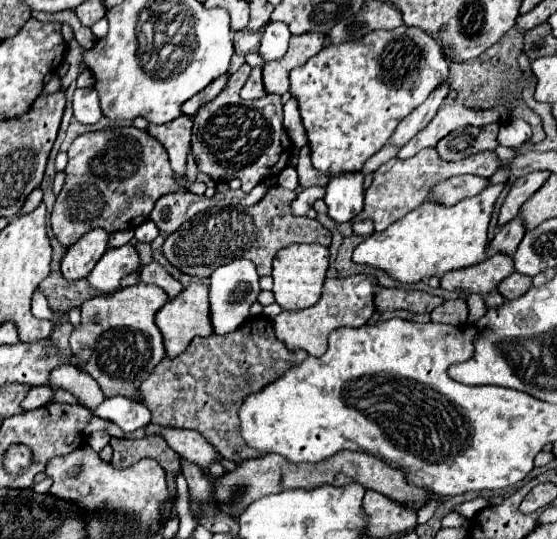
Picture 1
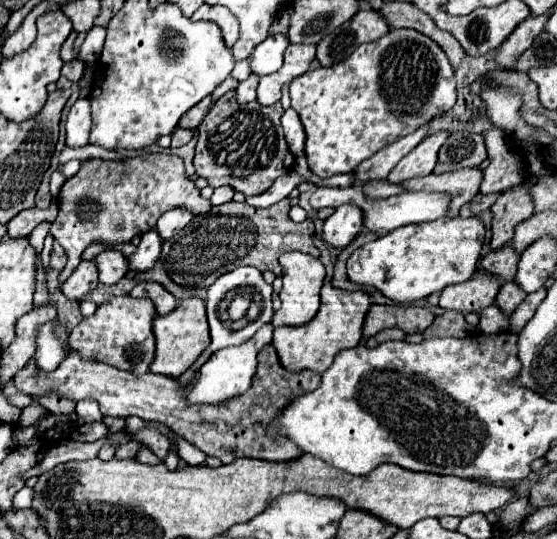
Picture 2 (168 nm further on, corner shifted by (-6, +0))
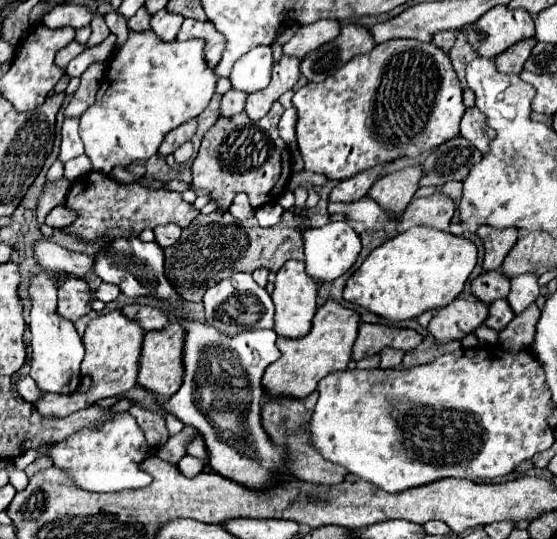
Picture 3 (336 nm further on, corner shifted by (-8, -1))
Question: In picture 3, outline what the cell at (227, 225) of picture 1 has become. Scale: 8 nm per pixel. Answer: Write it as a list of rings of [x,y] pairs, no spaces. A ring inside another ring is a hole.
[[[213,211],[211,215],[199,215],[191,227],[183,229],[179,243],[165,249],[165,275],[175,291],[185,301],[201,301],[203,291],[233,273],[253,273],[255,269],[269,269],[277,273],[285,261],[303,261],[301,231],[291,225],[301,225],[295,213],[283,213],[283,223],[277,227],[261,227],[255,217],[239,221],[229,211]]]

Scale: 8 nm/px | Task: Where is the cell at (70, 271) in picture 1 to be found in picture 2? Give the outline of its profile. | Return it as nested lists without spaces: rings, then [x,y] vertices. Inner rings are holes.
[[[81,260],[79,266],[73,270],[73,274],[67,278],[67,282],[61,286],[61,290],[67,298],[79,302],[83,294],[91,292],[97,284],[99,280],[97,280],[95,260]]]

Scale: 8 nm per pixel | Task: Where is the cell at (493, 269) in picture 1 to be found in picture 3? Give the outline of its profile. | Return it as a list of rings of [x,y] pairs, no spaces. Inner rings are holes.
[[[455,299],[451,307],[441,307],[435,311],[429,323],[429,335],[433,335],[437,345],[449,341],[461,341],[467,333],[473,333],[483,319],[487,319],[487,305],[477,299]]]

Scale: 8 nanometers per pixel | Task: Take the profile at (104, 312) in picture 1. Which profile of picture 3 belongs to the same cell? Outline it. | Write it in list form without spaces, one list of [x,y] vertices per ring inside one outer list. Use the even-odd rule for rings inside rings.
[[[111,311],[107,315],[95,317],[83,335],[85,345],[85,359],[80,366],[80,374],[91,377],[91,387],[87,391],[75,391],[71,395],[56,393],[44,393],[37,399],[41,415],[59,415],[67,417],[69,413],[75,413],[79,409],[91,407],[99,399],[117,397],[121,393],[127,393],[131,387],[135,387],[137,369],[139,369],[139,355],[141,355],[141,343],[143,343],[143,331],[139,331],[139,325],[135,321],[129,321],[121,315],[121,311]]]

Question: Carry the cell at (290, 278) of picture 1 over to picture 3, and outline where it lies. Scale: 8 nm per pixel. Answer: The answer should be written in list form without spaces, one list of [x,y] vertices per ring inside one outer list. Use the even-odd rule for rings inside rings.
[[[287,261],[285,263],[285,267],[277,273],[271,299],[275,305],[275,327],[273,327],[273,331],[279,337],[287,337],[287,339],[305,337],[311,329],[311,319],[313,319],[315,309],[317,309],[317,285],[305,273],[303,261]]]

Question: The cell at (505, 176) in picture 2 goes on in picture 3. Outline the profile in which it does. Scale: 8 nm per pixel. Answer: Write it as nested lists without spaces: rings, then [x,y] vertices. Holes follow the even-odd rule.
[[[471,107],[461,119],[461,135],[483,153],[487,149],[487,143],[491,143],[491,139],[495,137],[495,131],[491,131],[491,127],[487,125],[485,115],[477,107]]]

